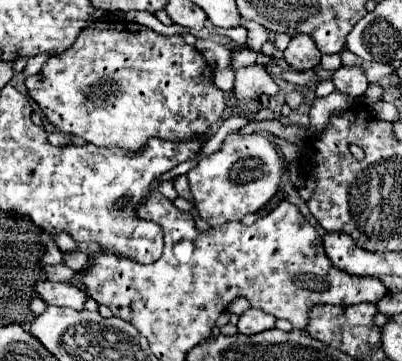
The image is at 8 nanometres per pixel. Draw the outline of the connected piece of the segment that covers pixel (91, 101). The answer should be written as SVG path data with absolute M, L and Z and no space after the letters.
M98 20L94 22L90 28L84 28L78 36L78 40L74 42L74 46L70 46L66 52L62 54L56 54L56 56L50 56L48 62L42 66L42 70L30 78L26 78L26 88L28 88L28 94L32 96L32 100L40 106L42 114L48 118L48 122L52 126L56 126L60 132L66 132L66 134L72 134L72 136L80 136L84 138L86 142L94 144L94 146L102 146L102 148L118 148L118 150L124 150L124 152L130 152L130 154L138 154L146 148L148 140L150 138L160 138L160 140L170 140L170 142L182 142L182 140L194 140L194 138L202 138L206 136L212 126L222 118L222 112L226 108L226 102L224 102L224 92L214 84L214 78L212 78L212 72L214 68L210 68L208 60L190 44L184 42L184 38L180 34L174 34L174 36L164 36L164 34L158 34L142 24L134 24L134 22L122 22L122 20Z

